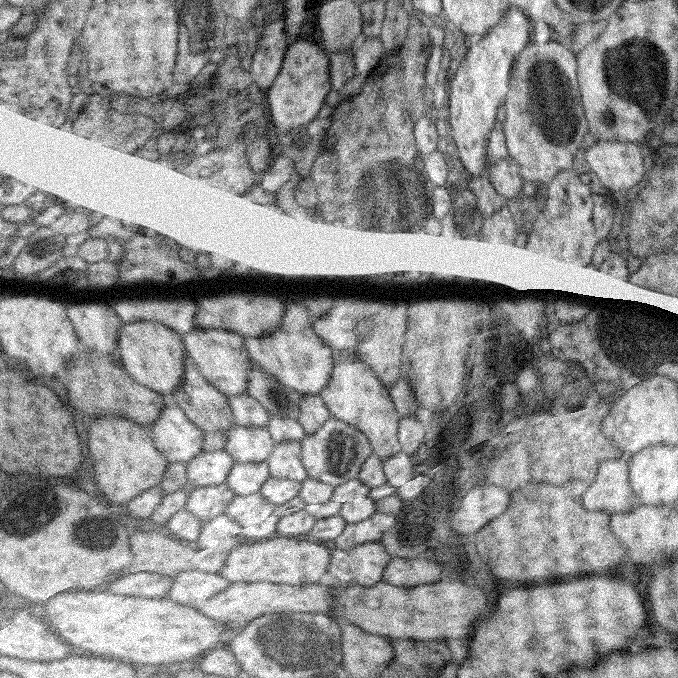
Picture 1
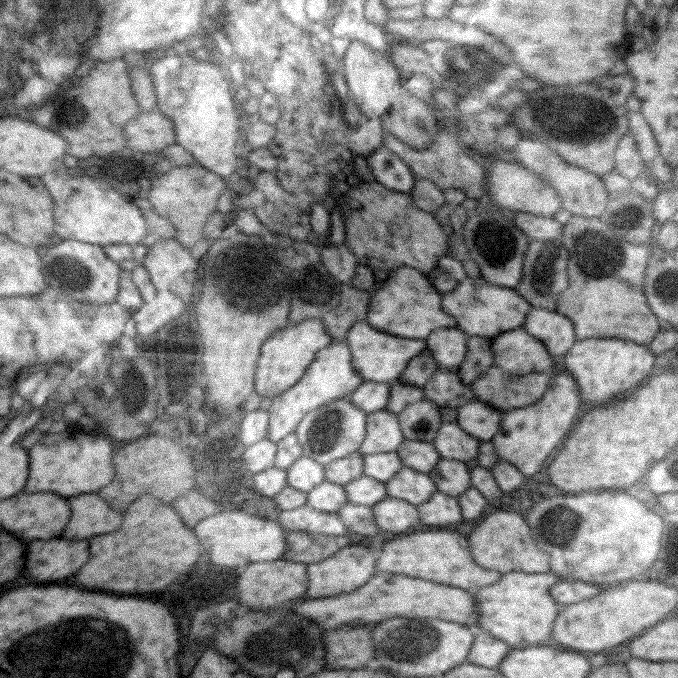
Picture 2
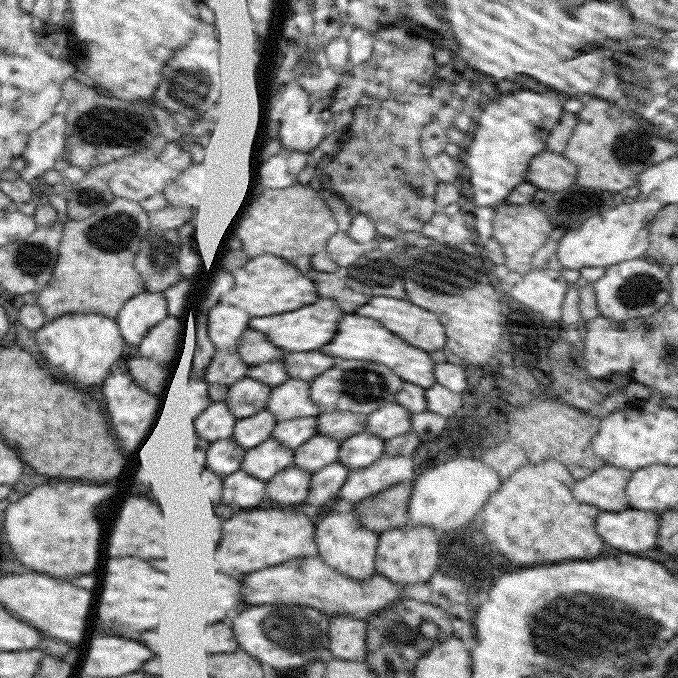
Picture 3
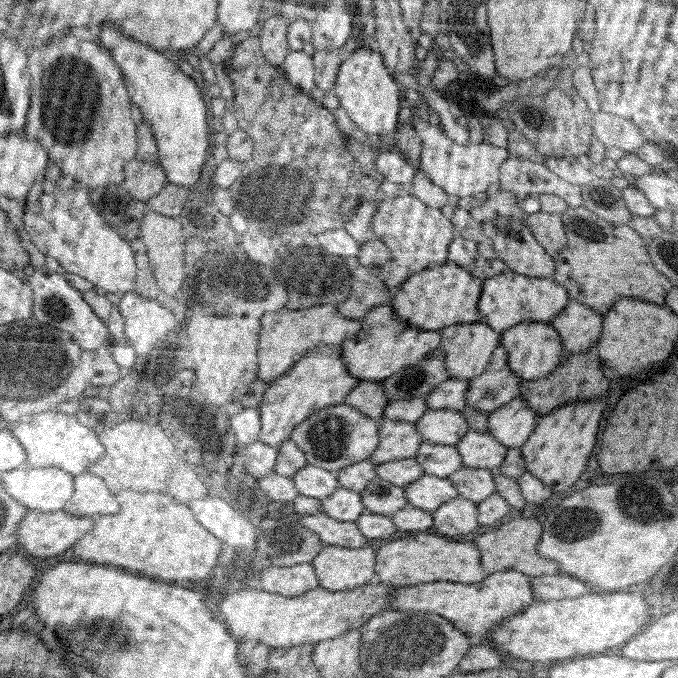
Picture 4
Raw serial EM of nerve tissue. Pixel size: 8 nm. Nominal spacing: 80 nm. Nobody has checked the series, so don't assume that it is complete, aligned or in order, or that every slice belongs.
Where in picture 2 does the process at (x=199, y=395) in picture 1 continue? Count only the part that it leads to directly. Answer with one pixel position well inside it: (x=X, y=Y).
(x=477, y=359)

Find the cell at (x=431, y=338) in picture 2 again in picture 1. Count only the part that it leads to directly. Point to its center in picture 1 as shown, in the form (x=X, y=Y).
(x=225, y=362)

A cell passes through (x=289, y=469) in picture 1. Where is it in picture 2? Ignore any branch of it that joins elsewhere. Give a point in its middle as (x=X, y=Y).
(x=383, y=435)

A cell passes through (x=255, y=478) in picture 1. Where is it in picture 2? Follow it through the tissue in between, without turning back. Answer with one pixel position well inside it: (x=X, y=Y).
(x=421, y=456)

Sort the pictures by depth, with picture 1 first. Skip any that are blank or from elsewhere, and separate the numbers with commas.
1, 4, 3, 2

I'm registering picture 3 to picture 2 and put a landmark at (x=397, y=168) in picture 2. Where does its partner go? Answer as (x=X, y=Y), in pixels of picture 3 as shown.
(x=270, y=167)

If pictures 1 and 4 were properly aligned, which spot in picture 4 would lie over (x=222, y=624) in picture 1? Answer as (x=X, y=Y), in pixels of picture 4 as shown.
(x=473, y=624)

